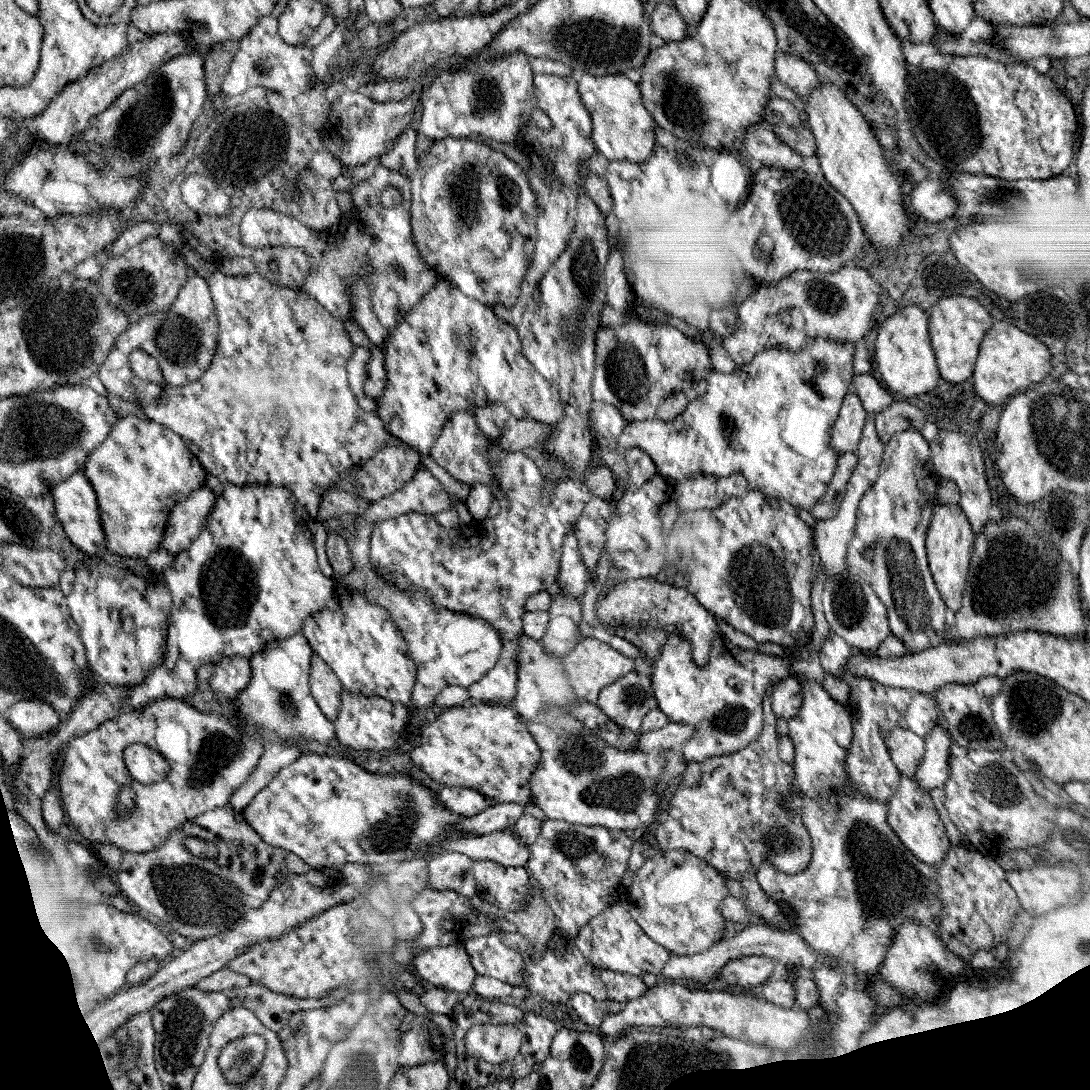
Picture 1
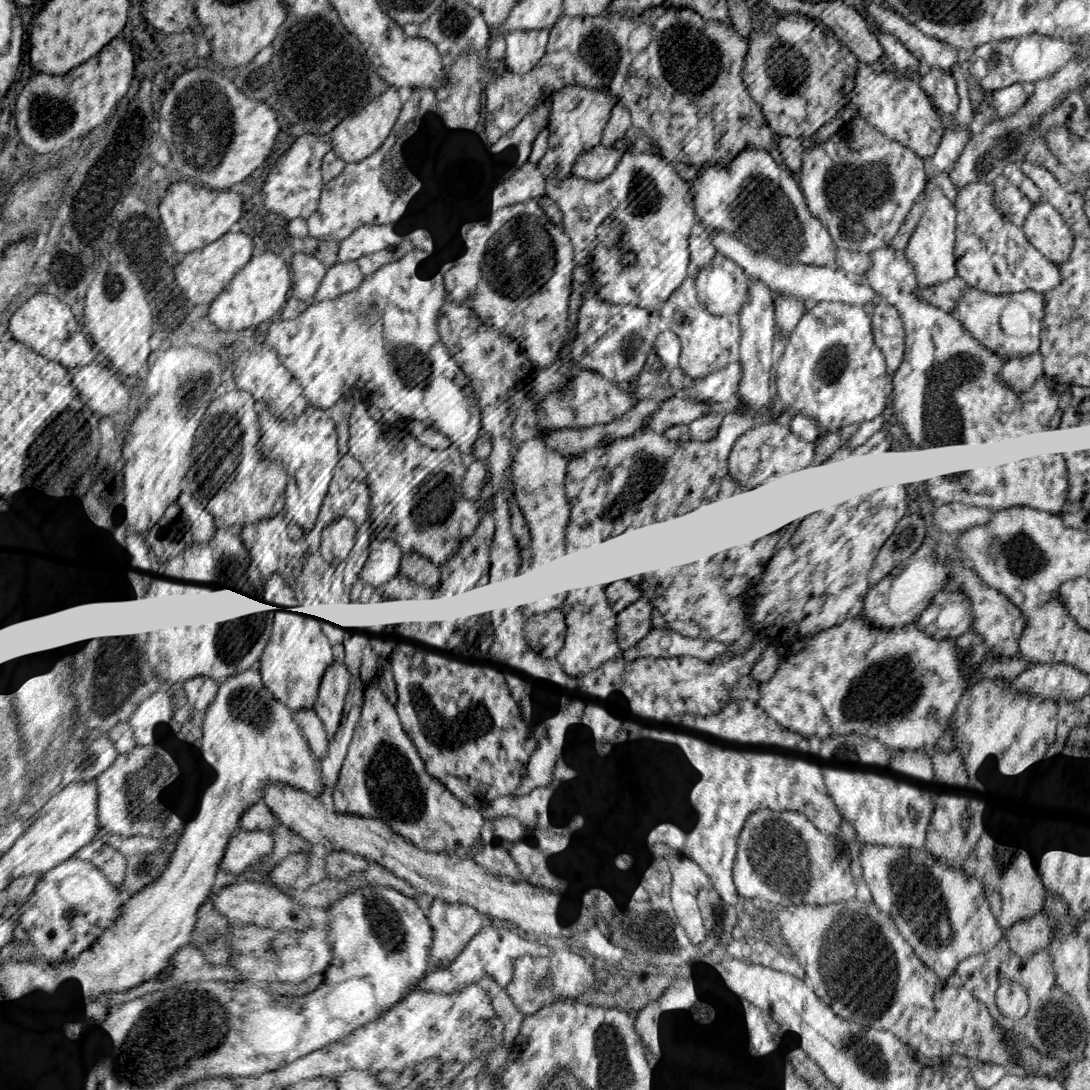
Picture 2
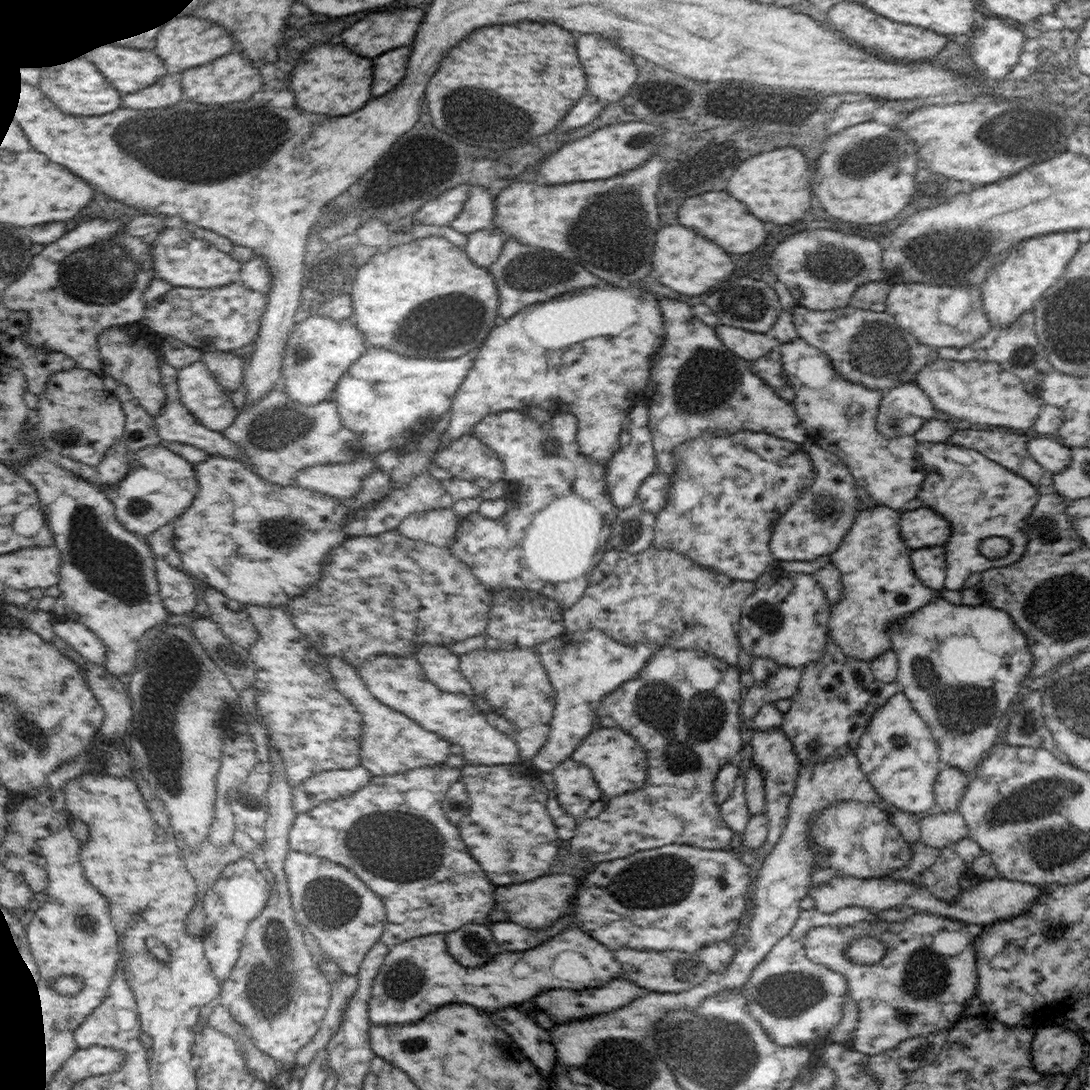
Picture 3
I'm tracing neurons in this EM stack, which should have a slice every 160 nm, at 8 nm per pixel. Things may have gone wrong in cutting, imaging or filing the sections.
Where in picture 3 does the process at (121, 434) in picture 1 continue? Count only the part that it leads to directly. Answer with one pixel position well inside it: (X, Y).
(418, 976)

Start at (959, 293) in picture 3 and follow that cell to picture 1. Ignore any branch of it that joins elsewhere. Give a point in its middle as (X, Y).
(949, 547)

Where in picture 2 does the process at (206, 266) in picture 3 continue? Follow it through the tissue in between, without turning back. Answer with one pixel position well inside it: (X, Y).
(66, 822)

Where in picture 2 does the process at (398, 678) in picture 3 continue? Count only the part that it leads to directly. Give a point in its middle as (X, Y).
(549, 728)

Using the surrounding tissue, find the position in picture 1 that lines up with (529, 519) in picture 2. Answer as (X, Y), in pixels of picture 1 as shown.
(562, 448)

